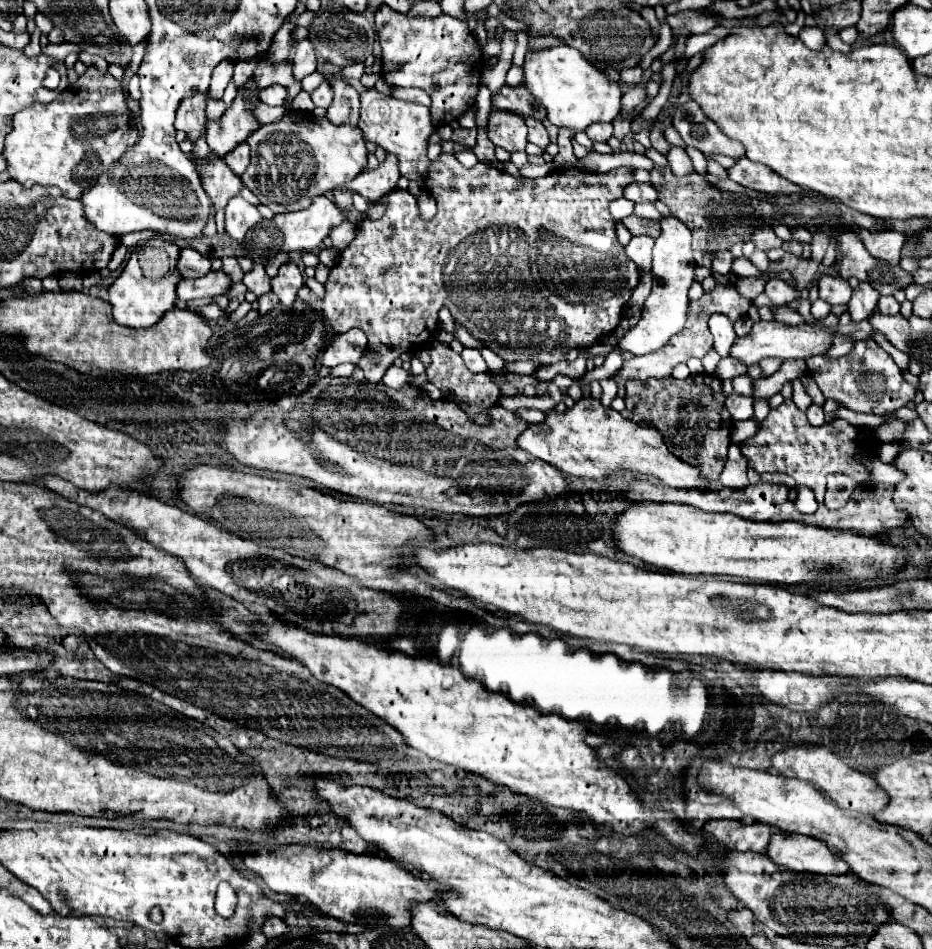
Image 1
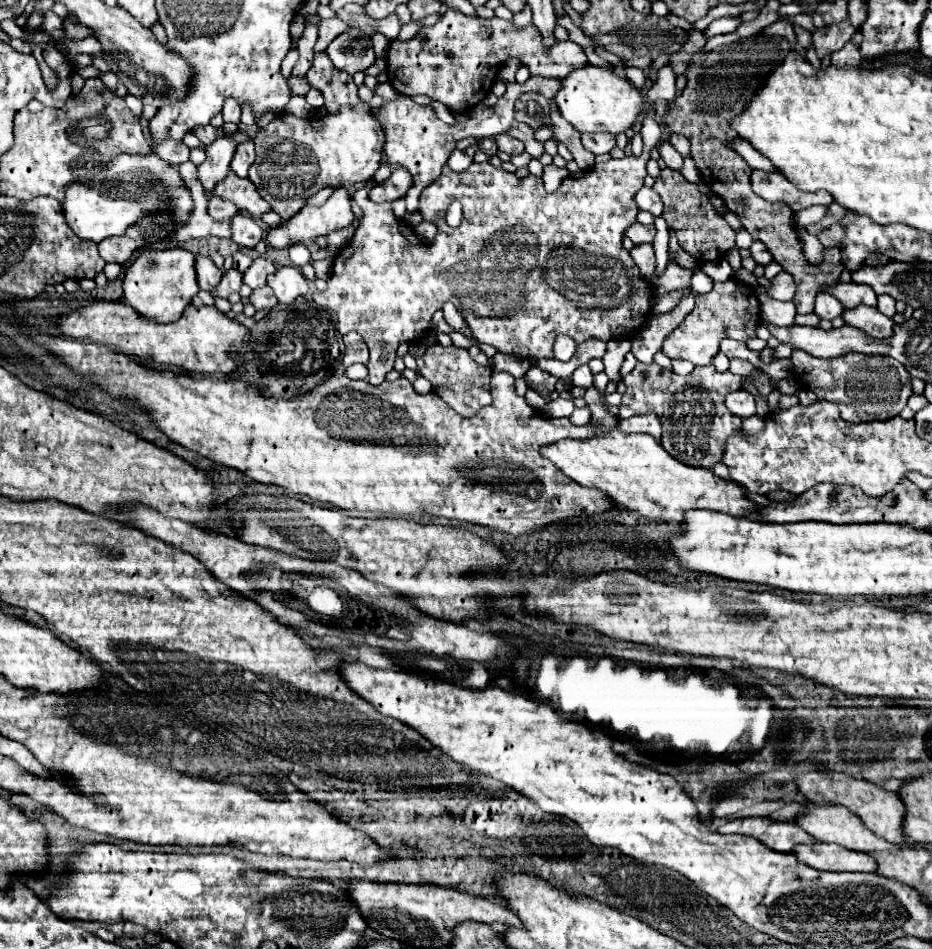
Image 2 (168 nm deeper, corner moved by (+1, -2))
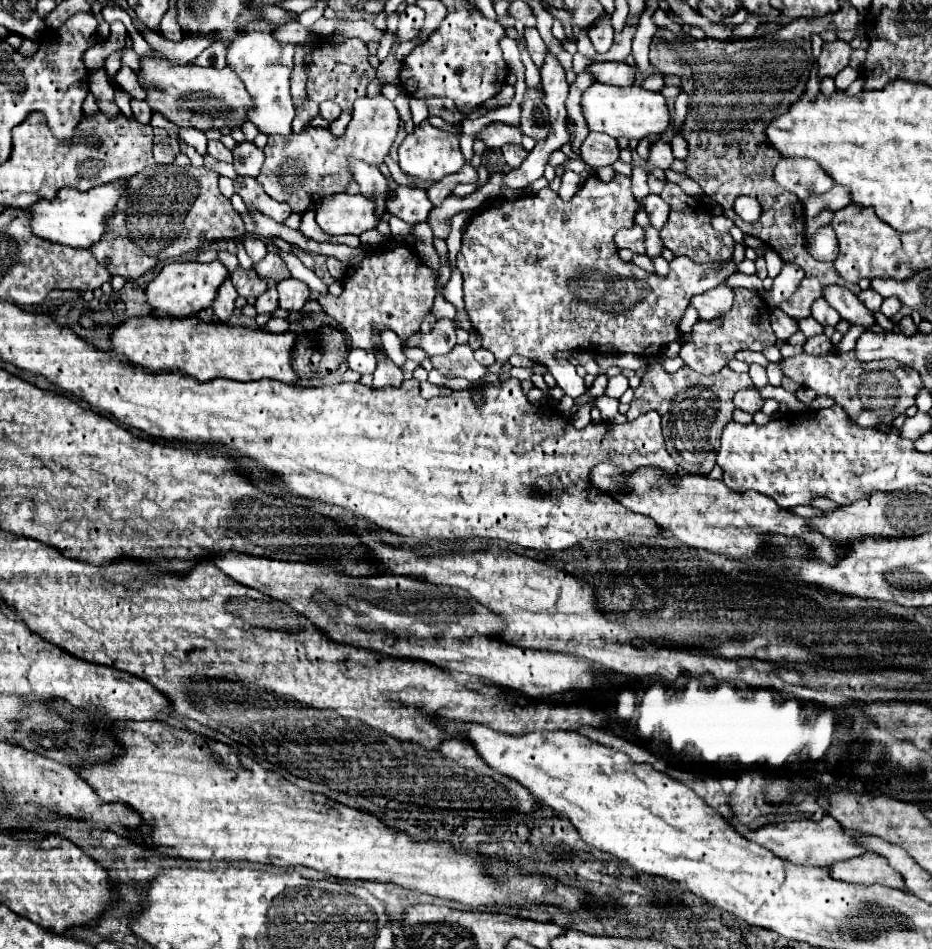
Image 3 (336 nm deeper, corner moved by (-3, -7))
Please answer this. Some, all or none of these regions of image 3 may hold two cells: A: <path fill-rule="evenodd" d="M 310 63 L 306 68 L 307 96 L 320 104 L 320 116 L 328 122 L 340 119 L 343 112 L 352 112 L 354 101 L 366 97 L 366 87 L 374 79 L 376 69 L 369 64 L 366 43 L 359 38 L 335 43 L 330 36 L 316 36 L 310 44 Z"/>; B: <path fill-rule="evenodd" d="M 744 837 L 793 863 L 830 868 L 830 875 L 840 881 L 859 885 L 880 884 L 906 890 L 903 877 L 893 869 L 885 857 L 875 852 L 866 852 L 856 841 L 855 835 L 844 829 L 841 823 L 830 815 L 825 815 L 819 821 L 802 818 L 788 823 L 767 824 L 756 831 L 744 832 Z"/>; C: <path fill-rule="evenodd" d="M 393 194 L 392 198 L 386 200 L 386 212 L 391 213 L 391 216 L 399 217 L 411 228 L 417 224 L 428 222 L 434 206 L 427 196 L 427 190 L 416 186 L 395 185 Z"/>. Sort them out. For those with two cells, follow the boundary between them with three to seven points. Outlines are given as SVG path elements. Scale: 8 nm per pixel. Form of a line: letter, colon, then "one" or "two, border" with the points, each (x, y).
A: two, border (320, 104), (324, 100), (332, 100), (342, 112)
B: two, border (865, 852), (844, 860), (838, 860), (829, 867)
C: one

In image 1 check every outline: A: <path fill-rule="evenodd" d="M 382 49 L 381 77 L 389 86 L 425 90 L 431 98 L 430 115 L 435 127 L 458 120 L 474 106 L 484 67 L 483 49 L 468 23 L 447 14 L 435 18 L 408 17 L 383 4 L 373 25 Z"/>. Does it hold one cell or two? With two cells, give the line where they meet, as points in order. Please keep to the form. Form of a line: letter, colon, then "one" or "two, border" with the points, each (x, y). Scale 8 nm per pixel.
A: one

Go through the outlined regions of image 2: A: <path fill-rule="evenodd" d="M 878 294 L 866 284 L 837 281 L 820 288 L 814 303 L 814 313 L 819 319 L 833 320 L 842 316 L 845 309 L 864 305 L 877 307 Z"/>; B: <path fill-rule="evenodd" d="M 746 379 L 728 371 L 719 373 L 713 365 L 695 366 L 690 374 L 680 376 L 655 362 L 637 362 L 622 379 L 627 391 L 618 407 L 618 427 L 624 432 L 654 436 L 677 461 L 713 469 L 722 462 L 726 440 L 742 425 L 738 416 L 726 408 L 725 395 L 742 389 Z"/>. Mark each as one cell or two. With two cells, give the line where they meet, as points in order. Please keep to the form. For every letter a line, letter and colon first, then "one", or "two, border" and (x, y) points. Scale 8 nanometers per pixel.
A: two, border (820, 291), (831, 293), (846, 308)
B: two, border (618, 419), (628, 418), (640, 412), (652, 412), (660, 421), (660, 440)

